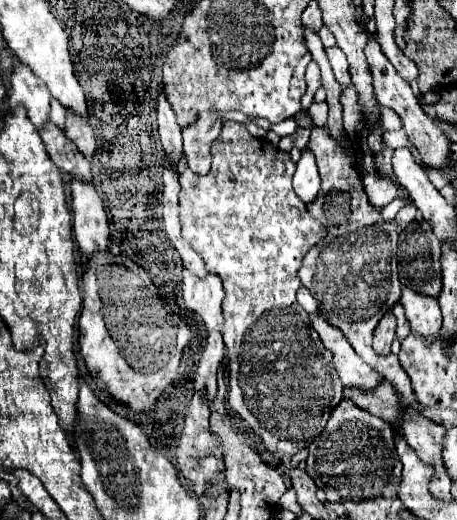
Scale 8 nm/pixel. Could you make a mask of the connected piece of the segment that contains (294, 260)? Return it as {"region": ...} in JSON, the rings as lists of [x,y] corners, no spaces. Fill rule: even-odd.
{"region":[[[226,122],[220,138],[212,144],[212,168],[210,168],[210,172],[206,176],[196,176],[196,174],[192,174],[186,168],[180,174],[180,186],[182,186],[180,188],[180,218],[182,218],[182,226],[184,226],[182,234],[190,242],[190,246],[206,262],[206,272],[216,274],[216,276],[222,278],[224,292],[226,292],[224,302],[222,302],[222,310],[224,310],[222,334],[224,334],[224,344],[226,344],[226,350],[228,350],[228,372],[230,372],[230,376],[228,376],[230,378],[230,382],[228,382],[228,408],[230,408],[232,414],[236,414],[240,418],[238,420],[240,430],[244,434],[248,434],[254,442],[260,442],[264,450],[268,450],[270,454],[276,456],[276,460],[284,460],[288,456],[298,454],[304,448],[308,448],[310,442],[324,430],[322,424],[328,422],[328,416],[332,414],[332,408],[336,408],[340,404],[340,400],[344,398],[344,394],[342,394],[344,386],[342,386],[340,376],[338,376],[334,364],[332,364],[332,354],[324,348],[324,344],[318,338],[316,330],[312,330],[312,322],[310,322],[308,312],[304,312],[304,308],[300,308],[300,304],[296,302],[296,292],[302,286],[298,276],[296,276],[296,272],[298,272],[298,268],[302,264],[302,258],[314,244],[318,244],[318,242],[322,242],[326,238],[328,230],[324,228],[322,222],[318,222],[316,218],[312,218],[308,214],[306,204],[296,196],[296,192],[292,188],[294,170],[296,170],[296,164],[290,160],[288,152],[282,152],[280,148],[276,148],[272,144],[270,144],[270,148],[262,148],[262,140],[250,136],[250,132],[246,130],[244,124]]]}

